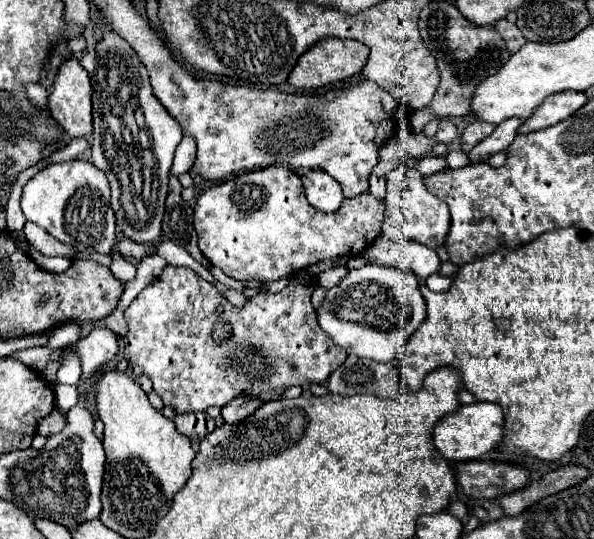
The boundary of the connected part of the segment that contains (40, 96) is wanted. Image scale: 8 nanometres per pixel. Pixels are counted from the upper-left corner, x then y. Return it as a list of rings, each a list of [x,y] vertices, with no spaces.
[[[28,84],[28,86],[26,86],[26,96],[28,96],[32,102],[36,102],[38,106],[46,108],[46,96],[48,96],[48,92],[46,92],[42,86],[38,86],[38,84]]]

